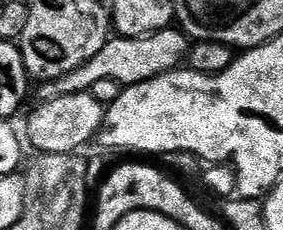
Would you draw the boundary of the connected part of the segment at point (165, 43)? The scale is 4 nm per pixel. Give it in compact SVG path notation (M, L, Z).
M178 27L161 29L143 37L111 36L106 45L100 47L98 54L92 55L92 59L84 63L84 67L76 67L76 71L68 71L68 75L57 77L55 81L39 84L37 100L44 102L64 95L89 93L93 85L100 83L100 79L119 81L124 87L151 81L165 73L173 73L187 60L191 48L191 38L187 37Z

